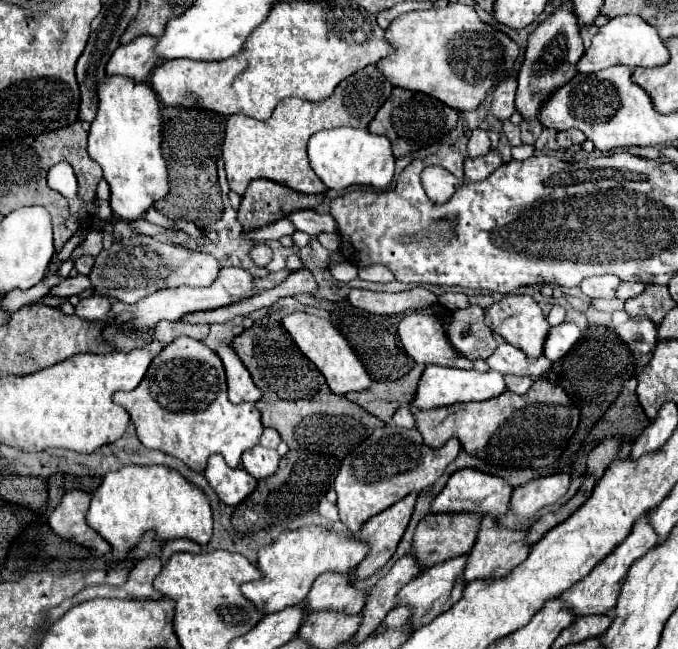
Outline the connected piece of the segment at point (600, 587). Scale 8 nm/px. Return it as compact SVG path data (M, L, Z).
M645 518L645 522L637 522L637 526L633 526L633 534L629 534L629 538L625 538L625 542L621 546L617 546L617 550L613 550L611 554L607 554L591 572L587 578L583 578L577 586L569 588L565 594L559 596L559 600L567 602L567 608L575 614L575 616L587 616L587 614L607 614L615 602L617 602L617 594L621 588L621 582L625 580L627 570L631 568L631 564L641 558L641 554L649 552L653 548L653 542L657 542L657 536L653 534L653 530L649 530L649 518Z

